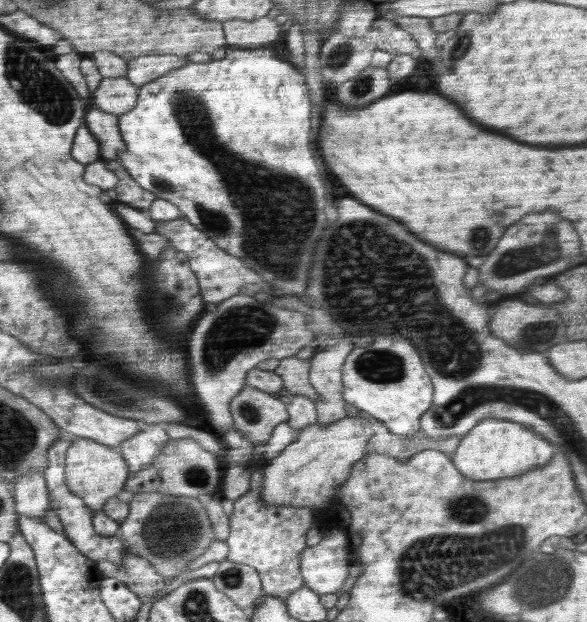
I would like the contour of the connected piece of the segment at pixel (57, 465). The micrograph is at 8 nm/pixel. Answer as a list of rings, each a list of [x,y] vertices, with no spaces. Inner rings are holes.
[[[62,432],[63,438],[60,438],[50,450],[48,450],[48,459],[51,466],[43,472],[43,476],[47,480],[47,488],[50,493],[51,509],[56,512],[60,522],[64,528],[64,534],[77,549],[88,559],[96,561],[107,560],[112,564],[121,564],[123,558],[124,542],[118,535],[100,536],[93,527],[92,517],[94,510],[91,509],[83,500],[83,497],[76,496],[71,489],[68,488],[66,481],[66,452],[71,446],[71,439],[67,433]]]

